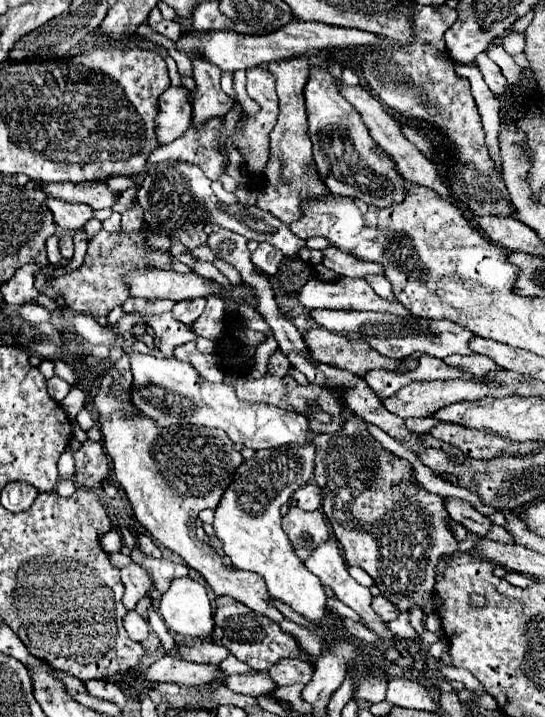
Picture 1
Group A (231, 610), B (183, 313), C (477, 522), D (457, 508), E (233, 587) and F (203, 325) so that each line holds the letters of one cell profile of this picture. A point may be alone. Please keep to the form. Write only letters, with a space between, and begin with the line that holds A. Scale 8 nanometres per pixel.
A
B
C D
E
F

